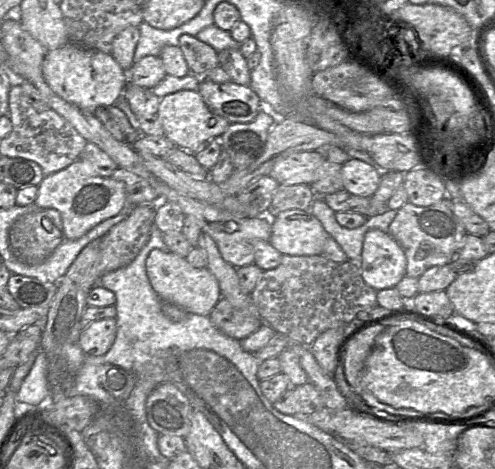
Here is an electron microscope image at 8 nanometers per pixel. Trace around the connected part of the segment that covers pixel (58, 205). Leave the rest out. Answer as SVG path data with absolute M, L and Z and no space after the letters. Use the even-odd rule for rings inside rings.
M81 158L66 168L45 175L38 185L34 203L59 212L65 236L70 240L82 237L100 222L118 215L126 205L125 185L111 177L99 176L90 163Z

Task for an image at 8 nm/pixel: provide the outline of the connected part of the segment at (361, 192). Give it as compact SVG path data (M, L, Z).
M350 158L342 164L341 177L343 189L347 192L361 197L371 197L380 185L382 171L376 165Z

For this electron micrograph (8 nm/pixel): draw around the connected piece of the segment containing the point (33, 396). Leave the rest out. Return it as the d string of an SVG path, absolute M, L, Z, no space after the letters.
M39 351L33 366L17 393L17 401L33 405L35 408L41 408L48 400L46 356L43 351Z

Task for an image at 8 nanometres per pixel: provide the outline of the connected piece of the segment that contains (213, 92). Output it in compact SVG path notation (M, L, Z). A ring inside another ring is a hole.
M201 77L197 91L202 96L203 101L210 111L227 119L230 124L249 123L256 118L259 112L260 98L249 85L240 85L232 81L215 83Z

